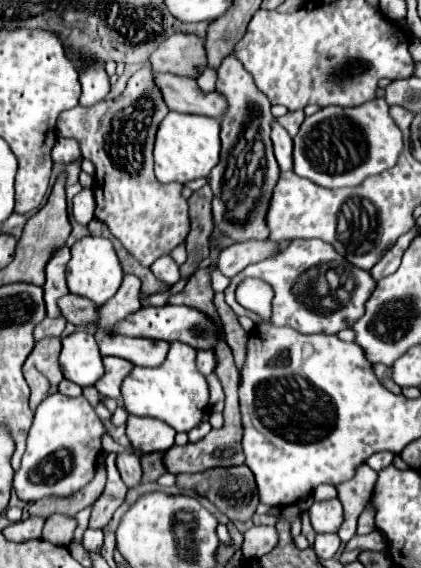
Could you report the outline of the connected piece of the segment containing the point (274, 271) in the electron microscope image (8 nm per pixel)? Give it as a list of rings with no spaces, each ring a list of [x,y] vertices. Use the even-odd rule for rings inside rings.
[[[292,240],[274,258],[250,264],[246,270],[234,276],[226,288],[228,306],[238,316],[246,314],[256,324],[260,322],[260,316],[242,308],[234,296],[240,280],[244,278],[260,278],[268,282],[274,290],[270,322],[276,326],[290,326],[302,334],[338,334],[344,328],[352,328],[364,314],[364,302],[376,288],[376,280],[370,276],[370,272],[348,264],[348,260],[344,260],[344,256],[340,256],[330,244],[322,240]]]

